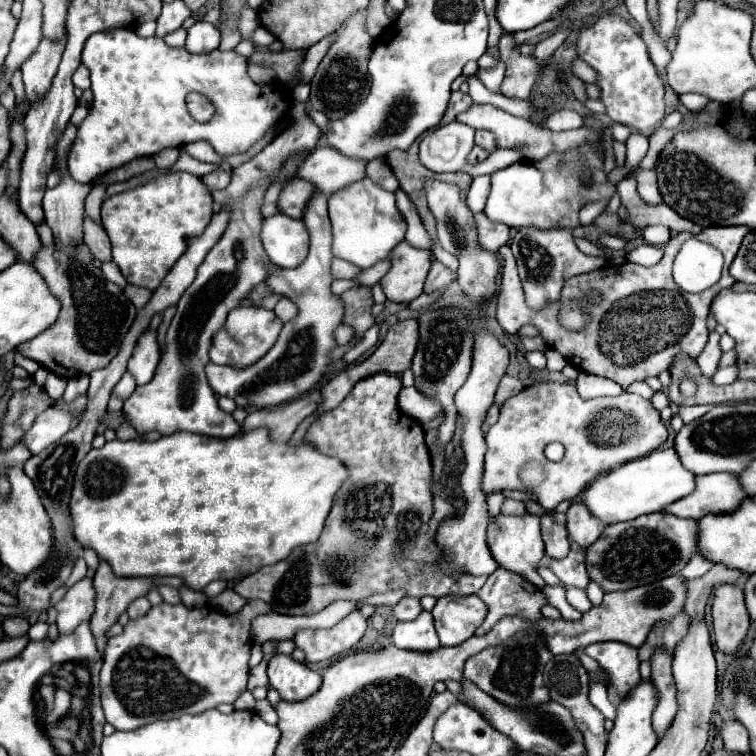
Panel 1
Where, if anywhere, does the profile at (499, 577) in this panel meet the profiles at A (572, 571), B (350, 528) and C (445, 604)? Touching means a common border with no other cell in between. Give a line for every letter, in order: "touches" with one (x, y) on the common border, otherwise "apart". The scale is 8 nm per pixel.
A: apart
B: touches (482, 586)
C: touches (486, 614)

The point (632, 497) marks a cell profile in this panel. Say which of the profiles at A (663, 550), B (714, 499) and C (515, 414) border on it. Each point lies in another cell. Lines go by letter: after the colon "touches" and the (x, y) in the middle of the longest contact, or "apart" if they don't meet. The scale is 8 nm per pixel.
A: touches (634, 519)
B: touches (682, 497)
C: touches (615, 467)

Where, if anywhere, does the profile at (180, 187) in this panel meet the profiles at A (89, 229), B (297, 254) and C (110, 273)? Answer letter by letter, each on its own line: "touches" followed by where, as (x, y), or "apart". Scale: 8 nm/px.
A: touches (109, 241)
B: apart
C: touches (120, 271)

